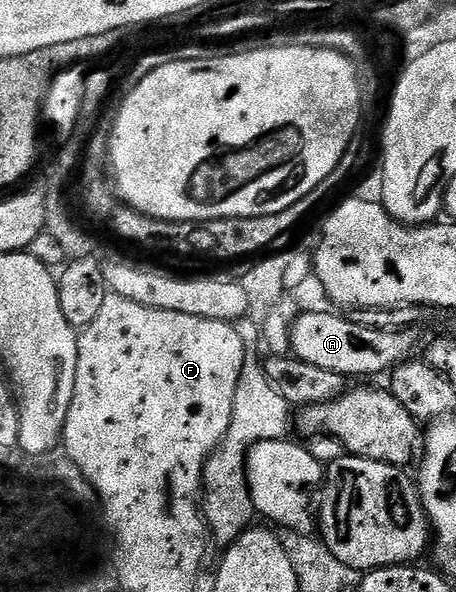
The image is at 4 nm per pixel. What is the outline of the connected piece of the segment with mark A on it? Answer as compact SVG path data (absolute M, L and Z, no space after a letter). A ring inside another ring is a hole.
M303 311L298 316L290 329L293 355L304 362L312 362L312 366L321 366L323 370L332 370L332 374L347 378L374 376L377 372L386 374L402 361L411 359L413 352L410 351L414 348L413 331L360 326L345 315L334 312Z

